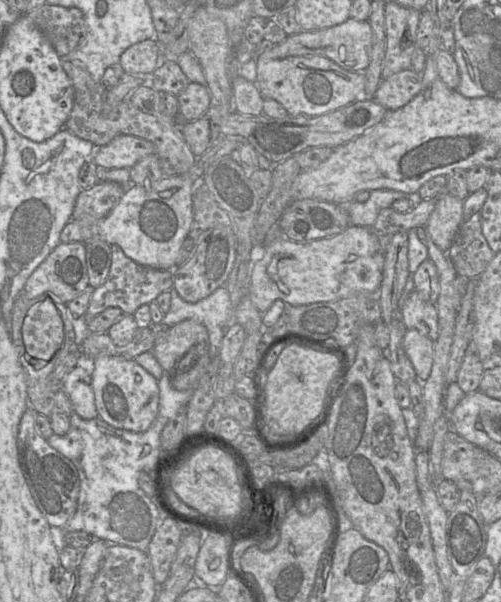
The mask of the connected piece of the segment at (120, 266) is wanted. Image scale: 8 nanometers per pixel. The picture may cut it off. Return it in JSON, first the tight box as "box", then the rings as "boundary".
{"box":[83,245,173,323],"boundary":[[[111,245],[112,261],[106,282],[94,289],[86,314],[83,316],[88,323],[94,316],[109,307],[120,308],[125,314],[133,315],[136,310],[156,300],[159,294],[173,287],[173,272],[143,266],[127,257],[118,245]]]}

